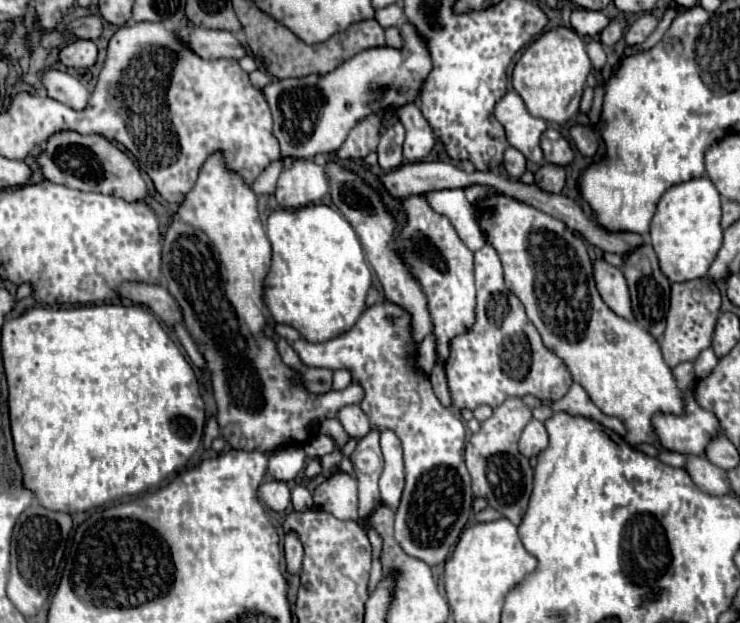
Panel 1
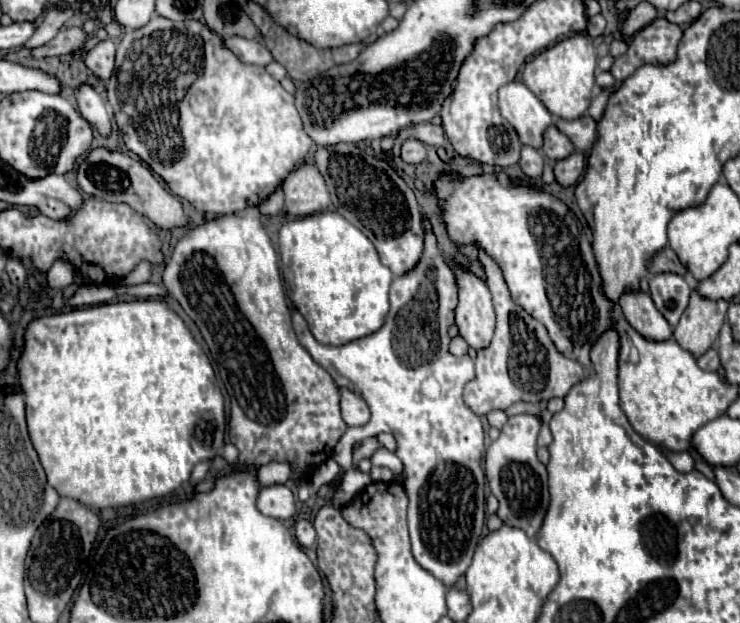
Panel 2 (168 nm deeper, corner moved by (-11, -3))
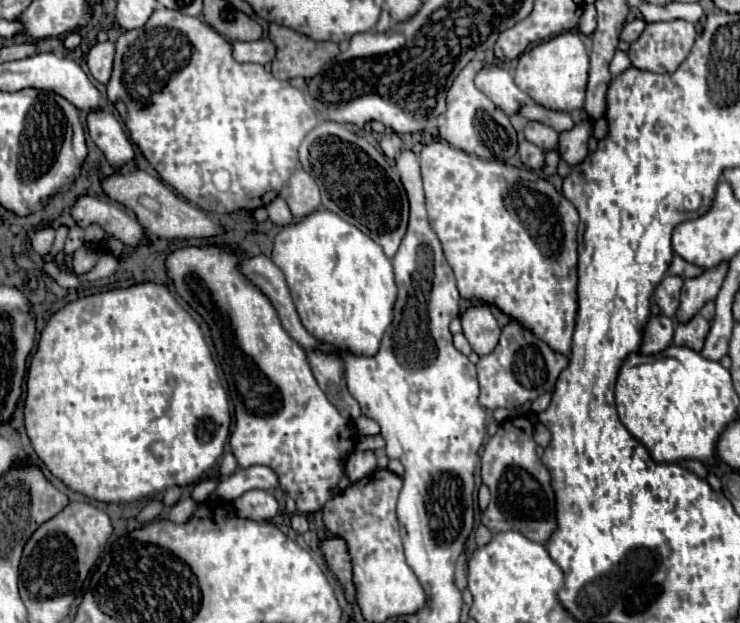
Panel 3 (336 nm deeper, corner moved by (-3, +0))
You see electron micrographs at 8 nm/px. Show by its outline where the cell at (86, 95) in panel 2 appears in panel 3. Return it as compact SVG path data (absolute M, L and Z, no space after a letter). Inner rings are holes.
M107 109L87 113L87 129L93 143L105 153L113 167L123 167L133 161L135 147L127 139L123 125Z

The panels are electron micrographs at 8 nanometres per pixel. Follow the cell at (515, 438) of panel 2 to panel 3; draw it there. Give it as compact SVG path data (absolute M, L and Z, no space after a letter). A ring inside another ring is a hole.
M511 417L503 421L493 437L485 443L481 455L481 479L491 491L491 501L481 513L481 523L493 531L519 531L527 539L545 543L555 529L555 497L549 485L549 471L535 455L533 421Z

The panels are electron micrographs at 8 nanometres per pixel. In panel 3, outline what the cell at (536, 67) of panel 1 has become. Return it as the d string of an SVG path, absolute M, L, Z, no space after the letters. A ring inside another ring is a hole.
M563 33L545 41L531 51L519 57L519 65L515 69L515 83L539 105L555 111L575 113L585 103L585 87L587 87L587 71L589 71L589 55L585 44L577 33Z

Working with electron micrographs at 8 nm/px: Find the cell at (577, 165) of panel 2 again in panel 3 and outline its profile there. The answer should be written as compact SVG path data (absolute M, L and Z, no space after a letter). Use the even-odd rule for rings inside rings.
M579 123L571 131L563 131L559 135L559 155L561 161L565 161L569 167L575 167L585 161L589 153L589 123Z

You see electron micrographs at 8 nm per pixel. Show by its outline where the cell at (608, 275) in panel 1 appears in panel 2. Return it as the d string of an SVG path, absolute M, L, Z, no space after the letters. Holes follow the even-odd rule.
M625 292L621 296L621 310L625 320L647 340L663 342L673 336L671 324L663 318L663 314L655 308L653 300L645 292Z

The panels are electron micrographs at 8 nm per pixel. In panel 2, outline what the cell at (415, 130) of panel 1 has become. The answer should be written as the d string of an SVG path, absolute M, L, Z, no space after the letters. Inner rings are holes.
M409 138L409 140L403 142L403 146L401 146L401 158L403 158L403 162L407 162L407 164L419 164L425 156L427 156L427 148L425 148L423 142L419 142L415 138Z

